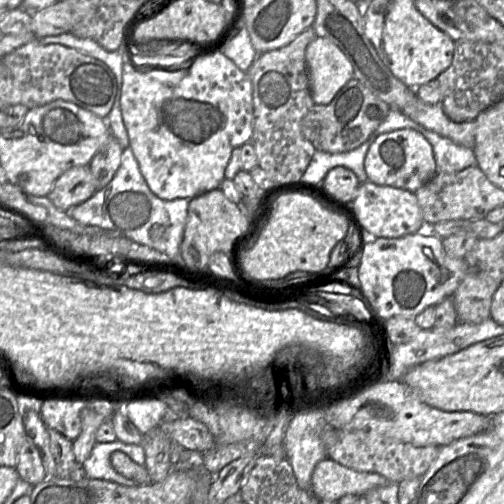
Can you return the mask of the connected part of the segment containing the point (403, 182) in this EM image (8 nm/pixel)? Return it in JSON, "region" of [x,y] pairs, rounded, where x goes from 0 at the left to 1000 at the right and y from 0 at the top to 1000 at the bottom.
{"region":[[[813,254],[748,270],[726,304],[722,333],[730,359],[815,381],[829,377],[865,345],[865,321],[855,286],[835,264]]]}

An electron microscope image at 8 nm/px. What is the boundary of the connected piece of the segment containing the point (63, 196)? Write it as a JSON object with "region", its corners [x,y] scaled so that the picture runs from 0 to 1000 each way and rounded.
{"region":[[[177,327],[153,329],[127,341],[109,359],[95,393],[111,413],[137,421],[181,393],[190,379]]]}

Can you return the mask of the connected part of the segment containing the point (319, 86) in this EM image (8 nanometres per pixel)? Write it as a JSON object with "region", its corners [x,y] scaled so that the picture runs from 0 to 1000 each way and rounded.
{"region":[[[627,71],[607,95],[615,181],[623,206],[653,206],[669,183],[700,155],[700,135],[681,103],[655,79]]]}

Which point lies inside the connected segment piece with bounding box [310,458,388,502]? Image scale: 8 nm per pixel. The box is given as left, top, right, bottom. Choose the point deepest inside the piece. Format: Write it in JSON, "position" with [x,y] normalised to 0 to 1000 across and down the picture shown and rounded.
{"position":[655,952]}

